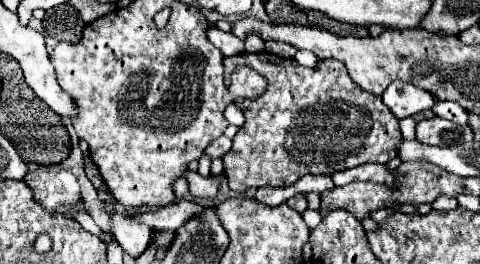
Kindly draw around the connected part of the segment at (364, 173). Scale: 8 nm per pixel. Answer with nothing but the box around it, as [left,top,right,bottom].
[331,163,393,185]

